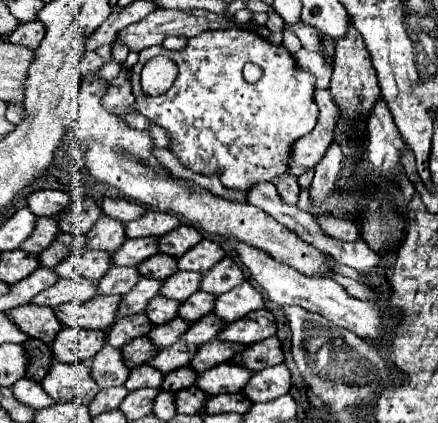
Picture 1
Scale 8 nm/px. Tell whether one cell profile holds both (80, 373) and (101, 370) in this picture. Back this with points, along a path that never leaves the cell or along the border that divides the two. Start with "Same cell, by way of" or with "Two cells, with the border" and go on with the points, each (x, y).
Two cells, with the border (89, 364), (89, 367), (91, 368), (92, 378), (94, 378), (94, 380), (98, 383), (98, 386), (100, 386), (101, 389)

